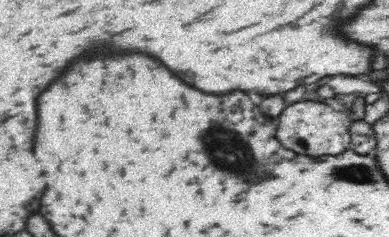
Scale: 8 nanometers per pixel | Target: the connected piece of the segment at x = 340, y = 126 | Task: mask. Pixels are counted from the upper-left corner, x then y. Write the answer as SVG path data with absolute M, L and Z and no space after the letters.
M296 102L288 106L278 118L278 132L276 138L290 150L306 156L336 156L350 148L350 118L344 112L332 110L328 104L322 102Z

